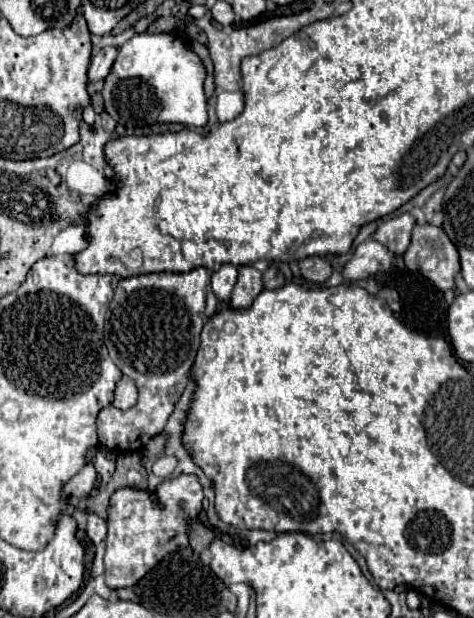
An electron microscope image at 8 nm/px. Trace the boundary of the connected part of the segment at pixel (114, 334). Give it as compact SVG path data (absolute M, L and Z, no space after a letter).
M195 268L185 274L141 274L119 280L105 316L105 346L117 368L135 380L139 400L127 412L117 408L103 408L99 412L99 442L105 448L139 452L149 440L163 432L167 418L189 382L187 376L199 350L209 280L211 274L207 268Z

